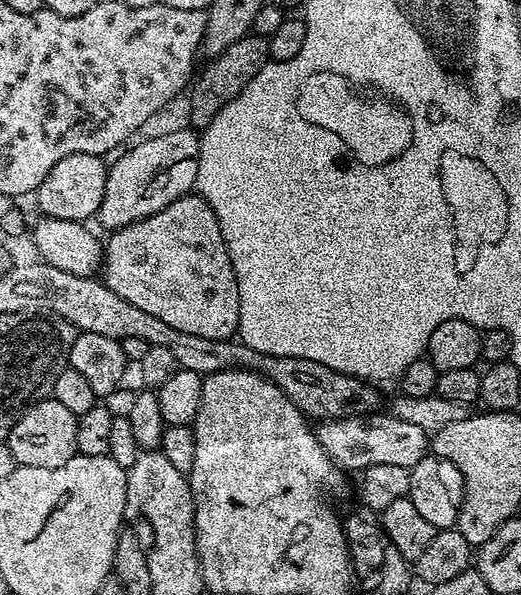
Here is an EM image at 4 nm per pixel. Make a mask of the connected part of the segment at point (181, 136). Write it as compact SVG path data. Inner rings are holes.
M186 129L171 130L168 134L159 134L144 142L136 141L118 155L120 158L115 163L112 161L108 165L105 196L101 196L101 208L97 215L107 232L125 228L137 220L145 220L161 212L161 208L173 204L173 200L195 190L200 135L194 129Z

